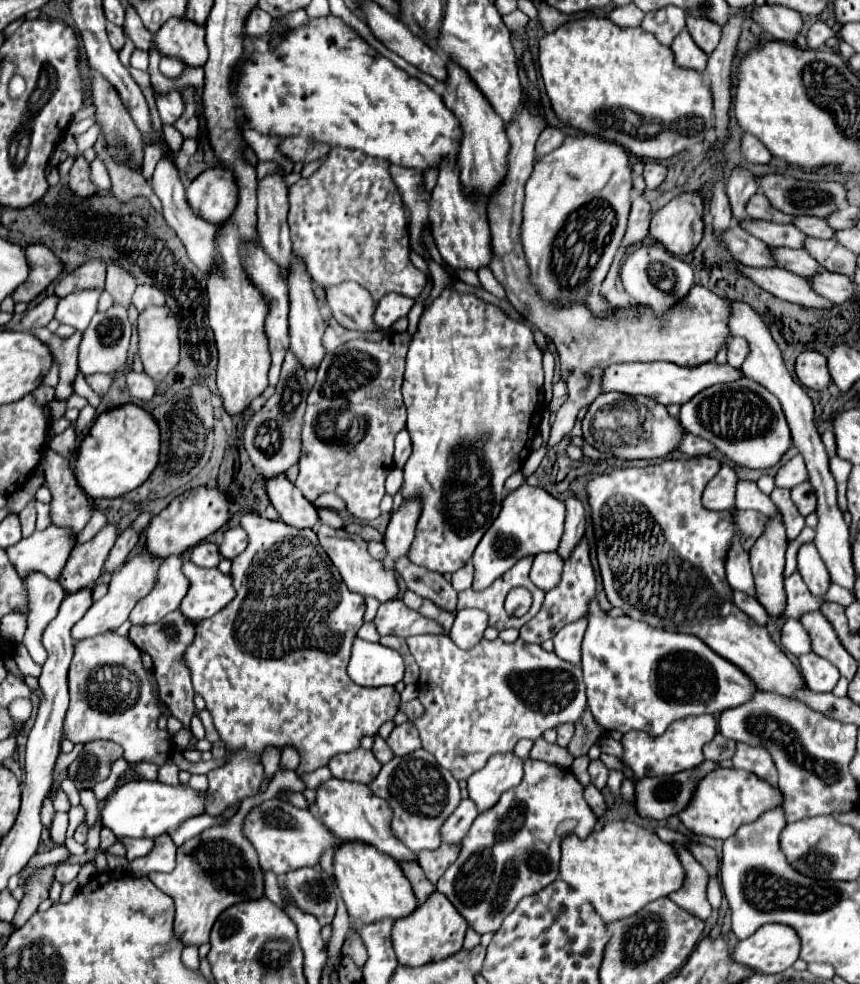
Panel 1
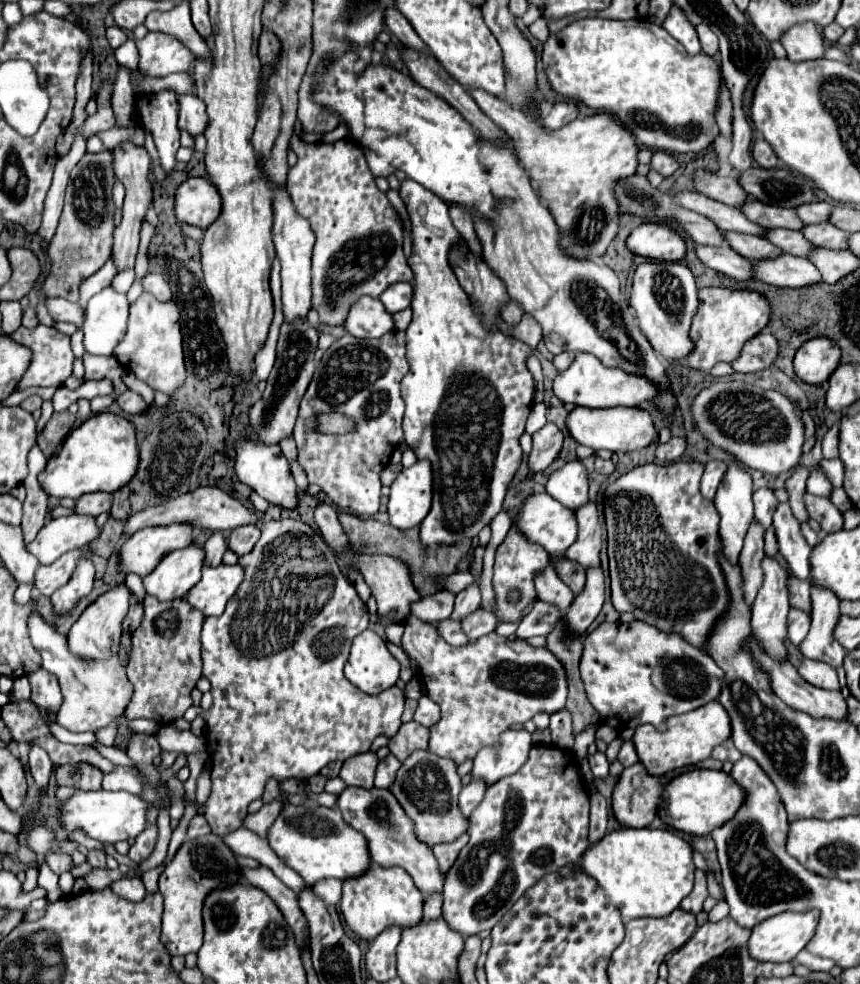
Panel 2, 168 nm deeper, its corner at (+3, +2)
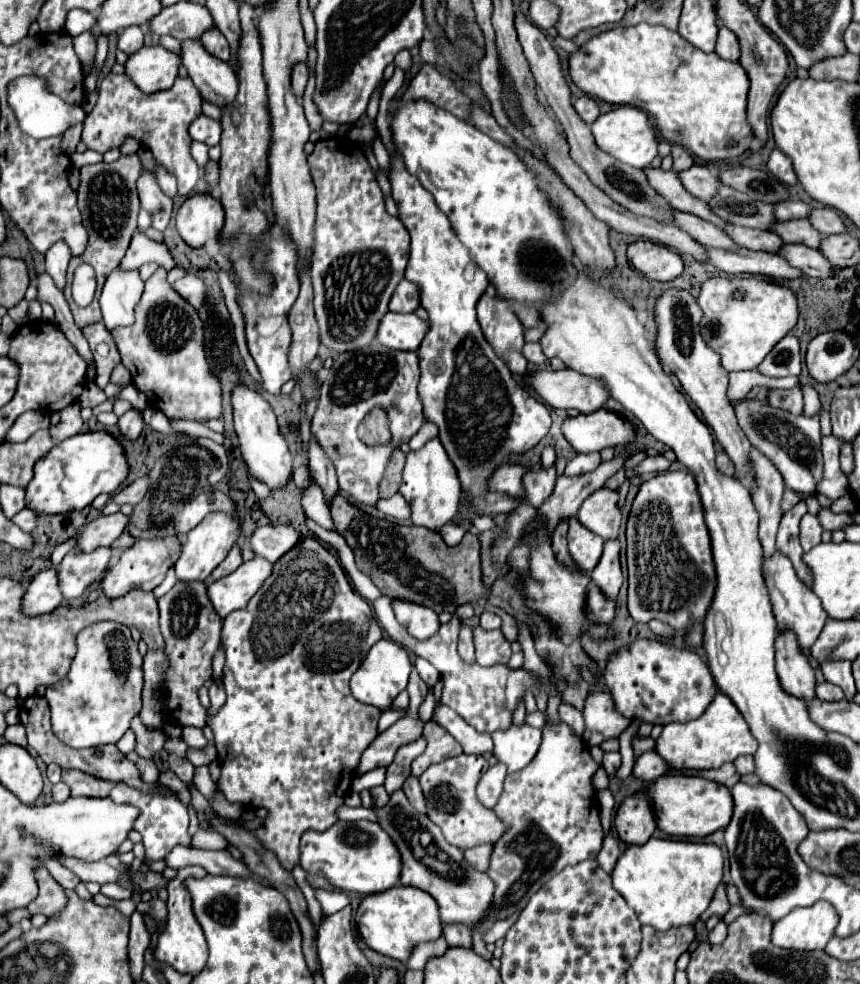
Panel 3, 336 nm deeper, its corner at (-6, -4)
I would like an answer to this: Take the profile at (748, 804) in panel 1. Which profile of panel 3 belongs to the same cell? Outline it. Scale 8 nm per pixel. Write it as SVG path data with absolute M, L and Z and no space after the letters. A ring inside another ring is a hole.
M671 775L659 777L649 785L649 795L653 801L655 821L661 831L677 837L707 837L719 829L725 829L733 815L731 791L715 781L703 777Z

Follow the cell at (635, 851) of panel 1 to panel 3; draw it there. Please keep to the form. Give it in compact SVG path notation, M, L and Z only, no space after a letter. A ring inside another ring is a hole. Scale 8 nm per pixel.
M651 837L645 845L629 845L617 859L611 871L613 887L623 895L623 899L633 907L643 925L651 925L657 931L667 931L671 927L691 925L709 907L715 887L723 879L723 855L717 845L711 843L689 843Z

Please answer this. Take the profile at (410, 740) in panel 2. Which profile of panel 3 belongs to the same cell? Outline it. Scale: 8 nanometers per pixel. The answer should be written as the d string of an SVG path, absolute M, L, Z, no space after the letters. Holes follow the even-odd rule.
M431 721L423 727L421 737L427 741L427 747L411 763L411 775L415 775L415 777L419 777L431 763L439 763L443 759L449 759L449 757L463 753L459 743L447 731L443 731L441 727L435 727L435 723L431 723Z

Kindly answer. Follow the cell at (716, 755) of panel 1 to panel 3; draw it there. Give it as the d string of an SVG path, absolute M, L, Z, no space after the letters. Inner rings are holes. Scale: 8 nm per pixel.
M741 755L739 759L733 761L733 765L735 765L735 769L737 769L741 775L753 773L753 759L751 759L751 755Z

